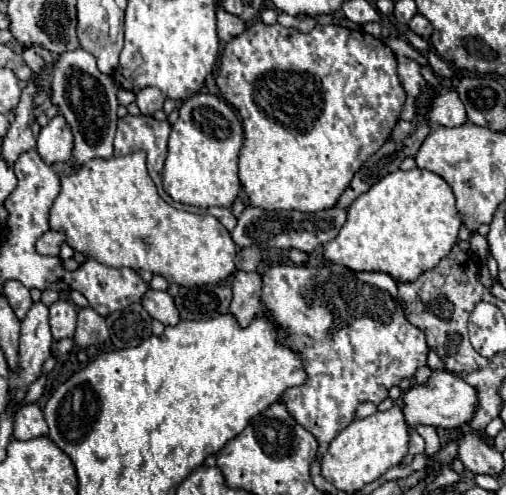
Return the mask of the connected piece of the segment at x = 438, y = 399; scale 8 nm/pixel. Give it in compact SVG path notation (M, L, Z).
M434 369L428 383L410 387L408 391L404 391L402 397L402 413L408 427L418 427L418 425L432 425L444 429L460 427L472 419L474 409L476 409L476 391L460 377L444 369Z

